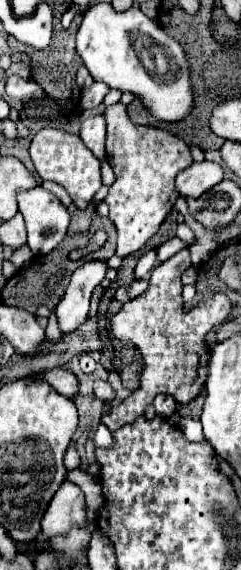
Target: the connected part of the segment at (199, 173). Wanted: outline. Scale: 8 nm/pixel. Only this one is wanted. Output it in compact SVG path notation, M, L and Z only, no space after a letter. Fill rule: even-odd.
M202 160L192 162L186 170L182 170L176 178L176 188L180 196L192 196L198 198L212 186L216 186L224 178L224 168L216 162Z

